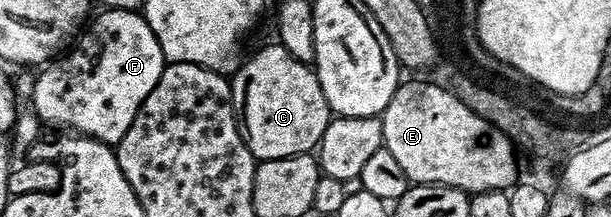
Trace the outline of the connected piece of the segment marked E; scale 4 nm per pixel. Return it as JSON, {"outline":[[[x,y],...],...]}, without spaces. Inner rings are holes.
{"outline":[[[431,80],[404,81],[381,117],[383,145],[401,163],[408,183],[452,186],[474,196],[486,190],[507,190],[520,177],[511,139],[477,116],[446,86]]]}

